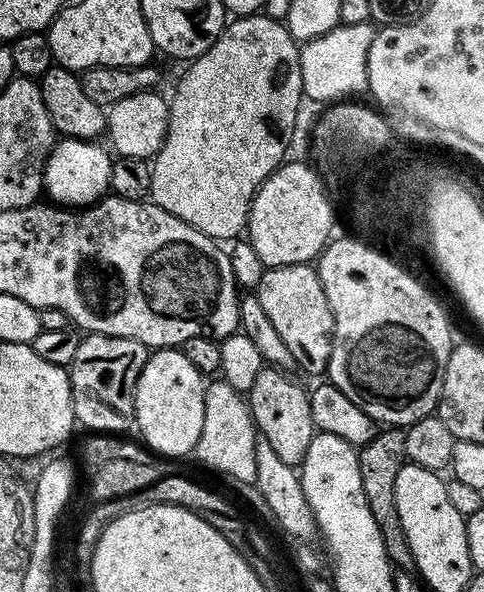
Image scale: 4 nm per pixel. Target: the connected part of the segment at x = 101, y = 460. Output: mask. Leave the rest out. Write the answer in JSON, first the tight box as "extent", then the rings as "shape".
{"extent":[77,433,169,501],"shape":[[[91,433],[79,447],[77,467],[85,478],[91,482],[92,500],[102,501],[120,499],[125,495],[133,495],[155,483],[169,473],[169,463],[154,451],[138,442],[130,443],[127,437],[115,433]]]}

